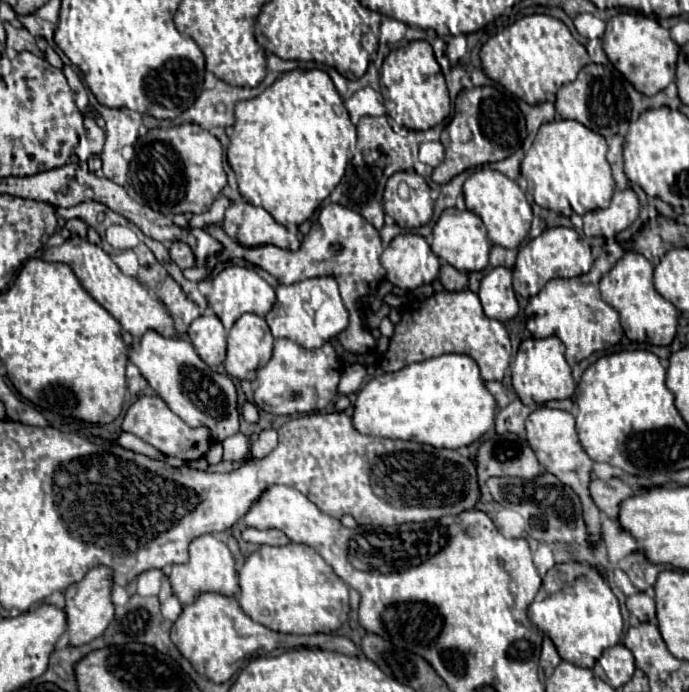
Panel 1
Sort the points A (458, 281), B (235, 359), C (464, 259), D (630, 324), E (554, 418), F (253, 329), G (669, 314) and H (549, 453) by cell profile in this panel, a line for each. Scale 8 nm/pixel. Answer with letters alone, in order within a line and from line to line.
A
B F
C
D G
E H

